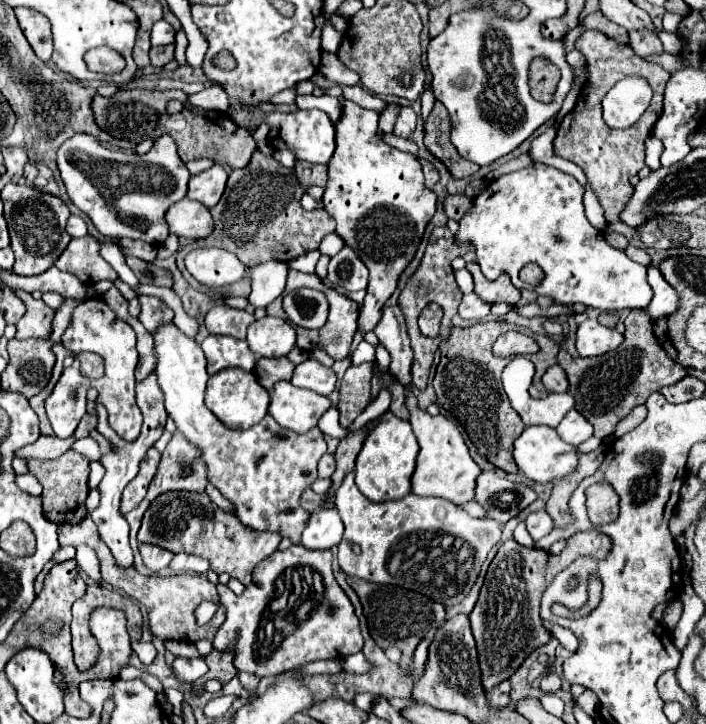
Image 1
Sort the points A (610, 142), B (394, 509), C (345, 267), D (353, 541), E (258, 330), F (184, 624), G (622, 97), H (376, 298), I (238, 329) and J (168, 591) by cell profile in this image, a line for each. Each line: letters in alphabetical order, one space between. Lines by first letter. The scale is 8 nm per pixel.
A
B D
C
E
F J
G
H
I

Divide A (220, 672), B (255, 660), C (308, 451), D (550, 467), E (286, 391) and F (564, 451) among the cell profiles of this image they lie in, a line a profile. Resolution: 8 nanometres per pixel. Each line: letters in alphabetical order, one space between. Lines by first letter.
A
B
C
D F
E

